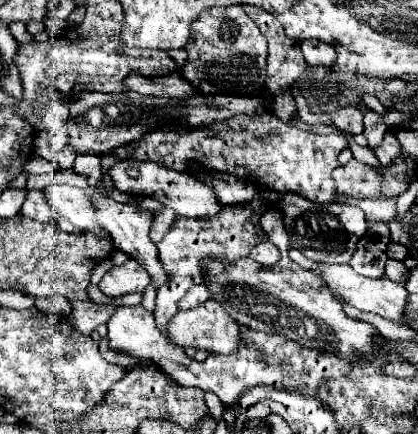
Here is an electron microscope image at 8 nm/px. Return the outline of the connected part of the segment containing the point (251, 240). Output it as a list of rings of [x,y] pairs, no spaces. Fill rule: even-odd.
[[[176,218],[174,226],[164,234],[164,238],[158,242],[158,252],[160,260],[164,264],[164,270],[168,270],[168,276],[172,282],[168,286],[162,286],[156,296],[156,308],[154,308],[154,318],[158,328],[164,332],[164,326],[168,324],[168,318],[176,314],[178,310],[178,300],[196,284],[204,284],[202,278],[202,258],[206,256],[216,256],[222,260],[238,260],[248,256],[248,252],[262,242],[262,232],[252,226],[252,224],[238,224],[238,222],[220,222],[220,220],[204,220],[204,218]]]

